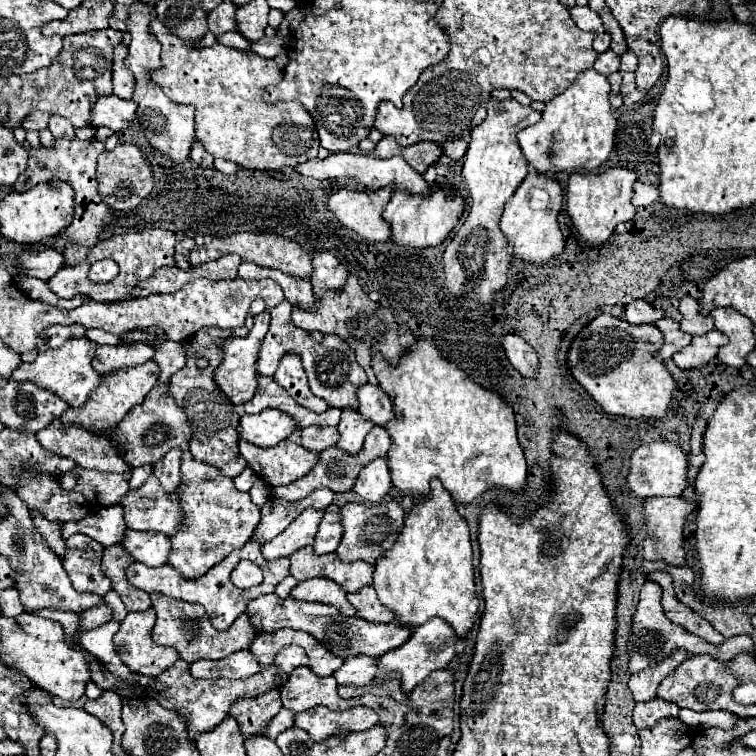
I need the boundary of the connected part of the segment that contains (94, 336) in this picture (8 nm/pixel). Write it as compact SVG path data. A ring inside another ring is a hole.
M88 329L86 337L98 345L120 345L124 341L124 335L112 335L112 333L106 333L102 329Z

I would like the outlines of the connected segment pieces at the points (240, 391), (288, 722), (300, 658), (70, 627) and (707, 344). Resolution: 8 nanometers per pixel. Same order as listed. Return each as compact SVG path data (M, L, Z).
M264 311L264 313L256 315L256 323L254 323L252 331L248 333L248 337L244 337L244 339L228 337L228 339L222 341L224 357L222 357L222 363L214 371L214 381L220 387L220 391L224 391L226 397L234 405L244 405L244 403L248 403L248 399L254 397L254 391L256 391L256 385L258 385L256 383L256 367L254 367L254 363L256 363L256 357L258 357L260 341L268 331L268 321L270 321L270 315Z
M282 707L280 713L270 721L270 725L268 725L268 729L266 729L264 735L270 737L270 739L276 739L278 733L282 733L284 729L288 729L292 725L294 725L294 711L288 711L286 707Z
M296 645L284 647L284 649L280 651L280 655L276 657L276 661L282 661L282 671L288 673L288 675L292 673L294 667L298 667L298 665L308 665L306 653L304 653L300 647L296 647Z
M42 609L42 611L36 613L36 615L42 615L44 618L59 622L63 626L67 643L74 639L73 634L77 630L79 620L79 616L76 613L58 611L56 609Z
M710 331L702 337L692 337L692 343L688 347L684 347L682 351L678 351L672 361L680 367L680 369L696 369L702 367L706 363L710 363L712 359L716 359L718 349L728 341L728 337L720 331Z

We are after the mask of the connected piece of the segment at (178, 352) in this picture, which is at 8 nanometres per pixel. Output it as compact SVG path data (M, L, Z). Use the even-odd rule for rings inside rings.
M154 339L154 361L158 365L158 383L164 383L168 385L170 377L174 375L174 371L182 369L184 367L184 349L180 343L176 341L160 341L160 339Z

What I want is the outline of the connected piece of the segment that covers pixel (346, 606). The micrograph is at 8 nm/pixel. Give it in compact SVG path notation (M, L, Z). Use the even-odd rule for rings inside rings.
M314 577L300 581L292 591L290 597L296 601L314 601L314 603L326 603L336 607L342 615L356 615L356 609L348 603L346 591L334 583L332 579Z

